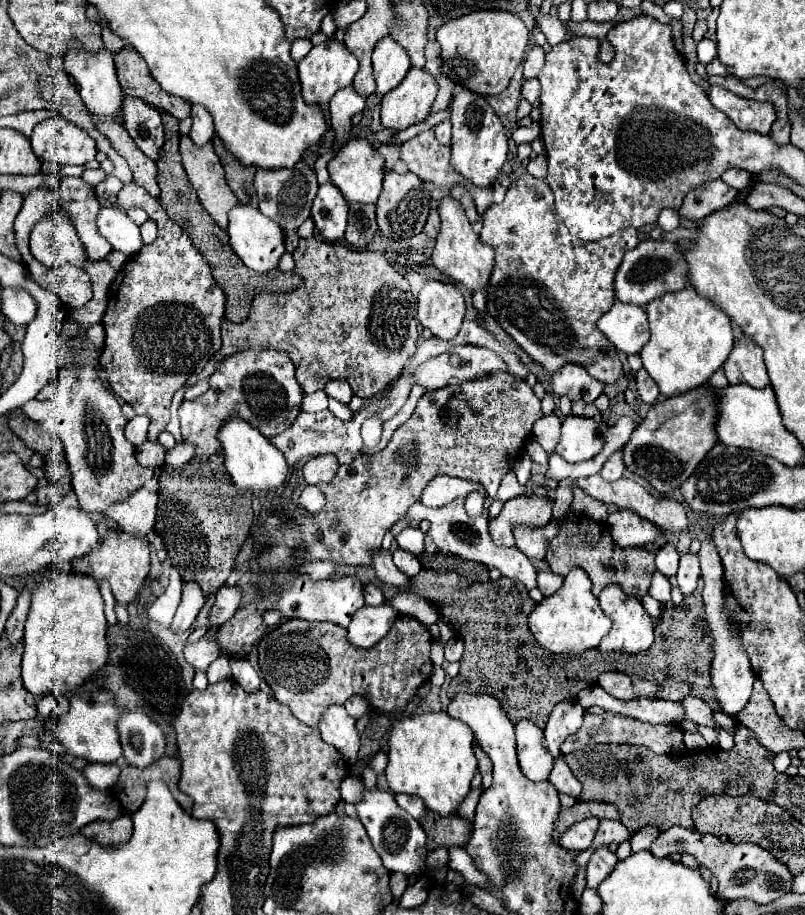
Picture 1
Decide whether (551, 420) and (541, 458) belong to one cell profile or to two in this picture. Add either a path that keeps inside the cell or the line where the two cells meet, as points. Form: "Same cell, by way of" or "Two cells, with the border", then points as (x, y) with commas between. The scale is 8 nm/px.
Two cells, with the border (532, 437), (535, 437), (535, 440), (539, 442), (539, 444), (543, 447), (543, 450), (545, 450), (545, 452), (548, 452), (550, 455)

